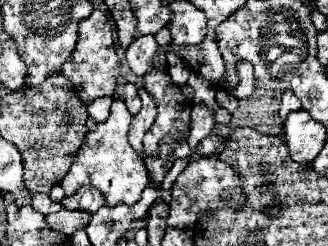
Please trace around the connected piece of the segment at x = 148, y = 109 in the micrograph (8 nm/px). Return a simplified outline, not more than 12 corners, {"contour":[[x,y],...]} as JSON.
{"contour":[[144,88],[140,112],[130,124],[130,144],[142,154],[142,138],[156,118],[156,104]]}

